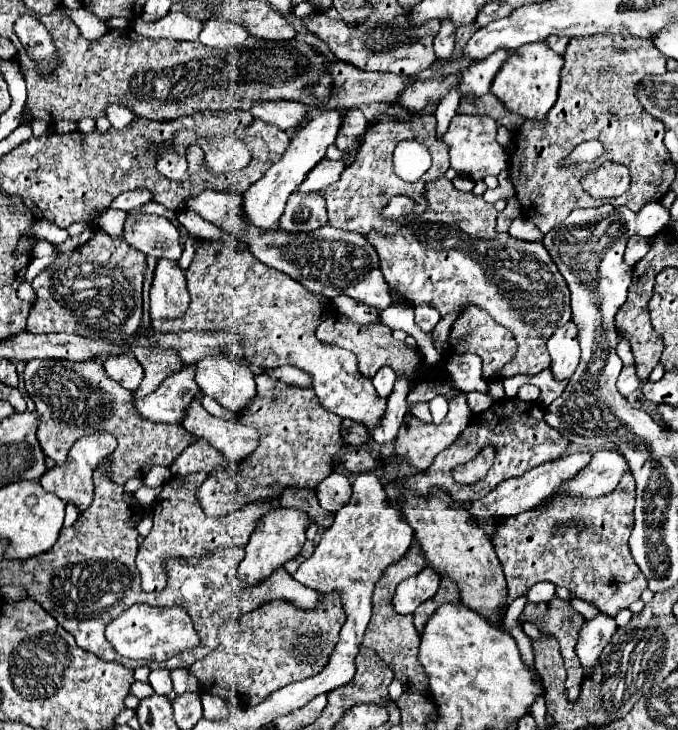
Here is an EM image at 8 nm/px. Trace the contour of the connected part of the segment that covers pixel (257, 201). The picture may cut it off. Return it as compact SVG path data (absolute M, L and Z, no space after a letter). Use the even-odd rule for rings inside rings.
M321 110L321 112L313 114L311 120L303 128L297 128L291 134L291 140L289 140L287 150L283 152L283 158L279 162L275 162L275 166L271 166L267 170L267 174L245 192L243 208L245 208L245 216L251 224L265 228L265 230L267 228L275 230L279 226L279 218L285 210L289 194L297 190L297 186L299 186L299 182L303 182L307 170L313 170L325 158L327 148L331 144L335 144L335 134L339 132L341 124L343 124L343 110L333 110L333 112Z

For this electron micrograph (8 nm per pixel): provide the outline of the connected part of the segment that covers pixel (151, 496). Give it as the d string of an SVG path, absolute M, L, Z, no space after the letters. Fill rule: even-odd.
M139 488L137 492L135 492L135 498L139 500L139 504L141 506L151 506L151 502L157 498L157 494L159 494L159 488Z

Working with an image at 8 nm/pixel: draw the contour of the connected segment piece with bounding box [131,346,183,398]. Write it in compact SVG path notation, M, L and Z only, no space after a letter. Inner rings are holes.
M135 346L131 354L137 358L137 362L143 366L143 380L139 388L135 390L137 398L143 398L157 390L157 386L173 372L179 372L183 368L183 362L179 362L179 354L175 350L167 350L161 346Z

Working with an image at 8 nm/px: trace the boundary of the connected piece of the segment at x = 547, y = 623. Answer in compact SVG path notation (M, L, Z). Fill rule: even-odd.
M555 596L551 602L541 602L541 604L529 602L521 614L521 622L533 622L541 632L547 632L559 640L564 665L567 668L567 694L569 694L569 700L577 700L577 696L581 692L581 682L585 678L585 674L581 670L581 662L575 654L575 642L579 638L579 628L583 624L583 616L577 610L573 610L573 606L567 600L561 600Z

